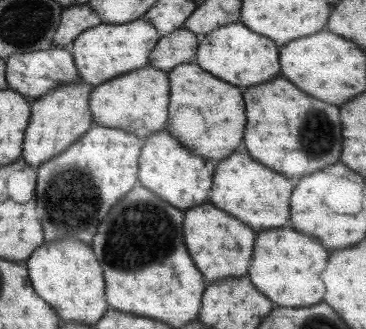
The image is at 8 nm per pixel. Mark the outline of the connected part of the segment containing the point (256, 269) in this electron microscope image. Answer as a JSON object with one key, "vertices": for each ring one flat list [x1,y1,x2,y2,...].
{"vertices":[[290,226,273,228,257,234,247,278,267,300,287,308,301,308,321,302,325,290,323,282,319,280,319,272,325,268,325,264,327,252,321,244,295,232]]}

